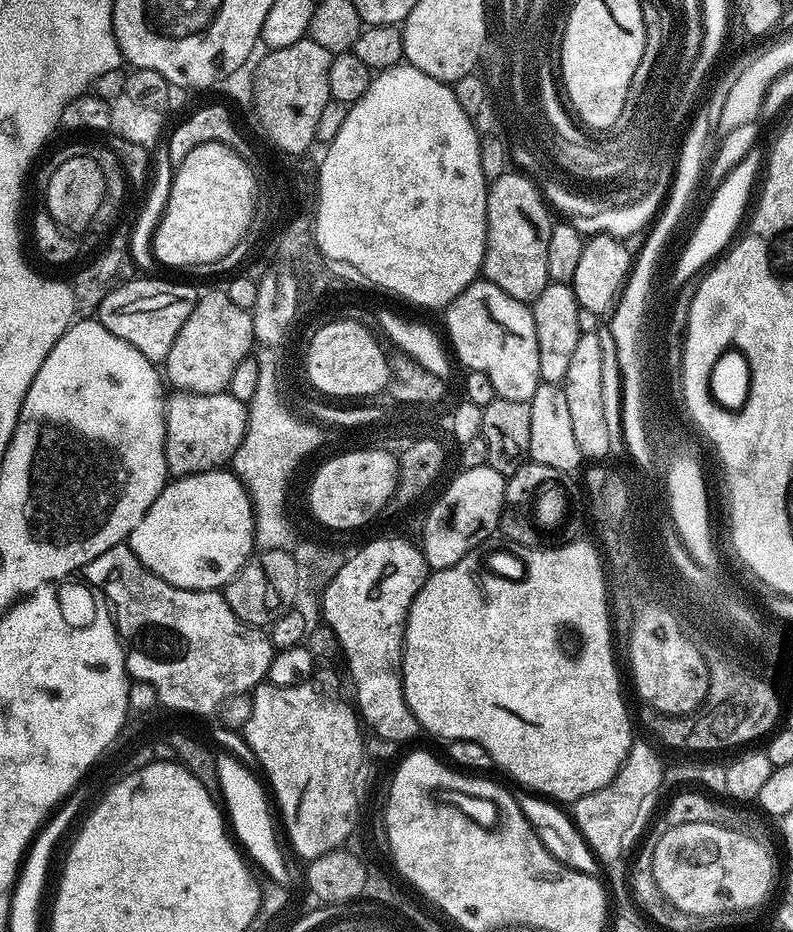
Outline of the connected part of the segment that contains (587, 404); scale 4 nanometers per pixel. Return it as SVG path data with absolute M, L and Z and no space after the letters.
M585 332L578 338L578 346L574 346L574 355L570 357L570 370L566 370L566 378L562 385L566 394L566 403L570 406L570 422L574 426L574 439L578 442L581 457L588 462L603 461L609 455L609 428L606 427L605 403L602 402L602 351L601 343L595 332Z

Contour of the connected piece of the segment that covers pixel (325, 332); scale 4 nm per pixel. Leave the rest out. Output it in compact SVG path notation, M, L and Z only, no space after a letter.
M345 318L343 320L335 320L332 324L322 326L309 342L307 355L304 358L306 377L315 391L323 394L325 397L361 396L361 398L367 398L388 386L390 371L389 357L384 357L384 352L380 349L379 342L372 337L371 330L366 325L359 324L354 319Z

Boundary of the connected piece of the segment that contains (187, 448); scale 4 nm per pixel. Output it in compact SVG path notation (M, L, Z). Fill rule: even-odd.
M228 390L218 394L194 394L193 392L176 392L167 401L164 409L164 453L169 477L193 476L199 472L214 472L223 469L238 450L248 425L248 410L246 404L234 398Z

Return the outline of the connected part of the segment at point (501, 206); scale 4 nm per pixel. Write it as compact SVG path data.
M505 170L488 184L486 198L486 240L484 242L483 279L489 280L498 290L506 290L510 298L531 302L546 290L549 284L546 270L546 240L528 217L528 195L532 184L527 175L516 170Z

